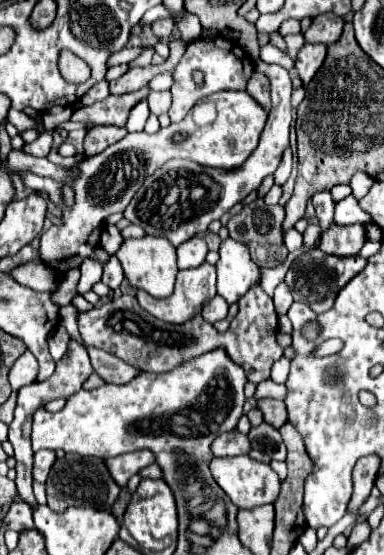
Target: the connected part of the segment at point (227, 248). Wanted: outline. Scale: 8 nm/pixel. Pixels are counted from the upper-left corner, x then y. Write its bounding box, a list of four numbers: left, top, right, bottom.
[216,238,262,304]

